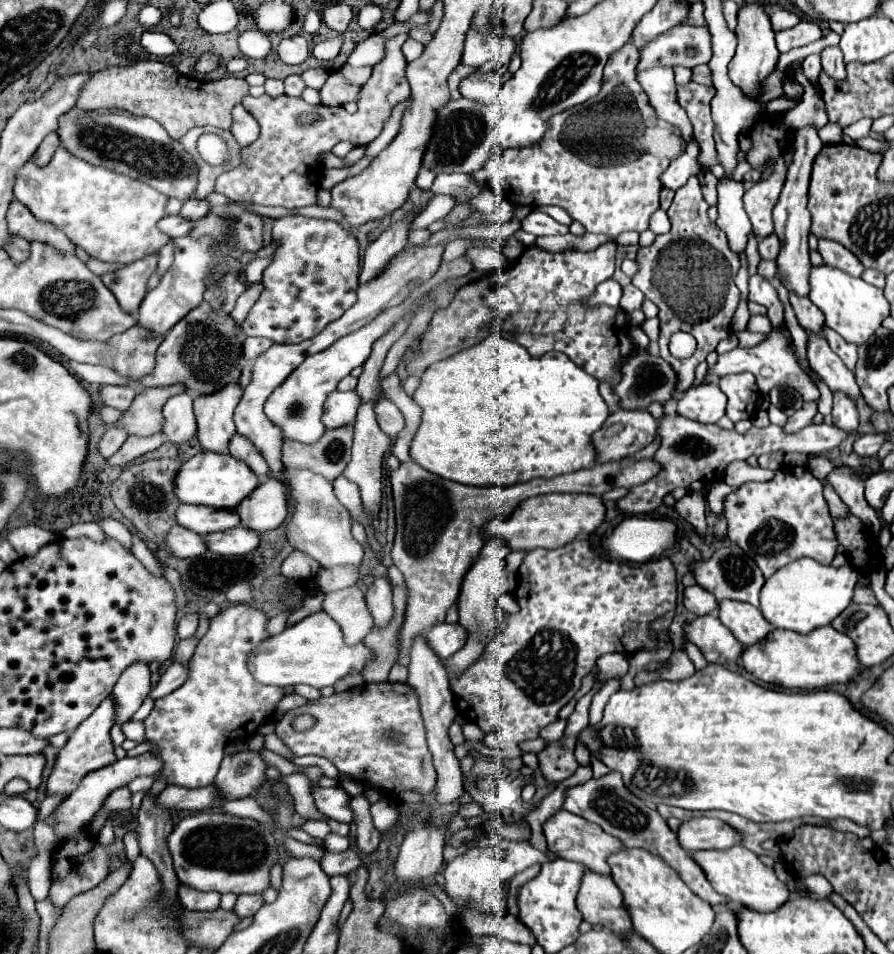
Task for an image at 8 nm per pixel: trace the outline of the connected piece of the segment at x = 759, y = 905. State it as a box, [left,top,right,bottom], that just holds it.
[691,846,791,912]

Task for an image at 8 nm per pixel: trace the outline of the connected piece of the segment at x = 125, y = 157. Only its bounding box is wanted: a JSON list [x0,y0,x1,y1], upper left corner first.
[37,108,209,220]

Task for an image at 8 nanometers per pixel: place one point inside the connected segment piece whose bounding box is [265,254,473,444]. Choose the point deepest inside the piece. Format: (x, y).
(297, 405)

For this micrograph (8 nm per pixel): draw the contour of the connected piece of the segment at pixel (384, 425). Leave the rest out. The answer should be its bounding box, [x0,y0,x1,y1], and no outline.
[375,398,405,438]

